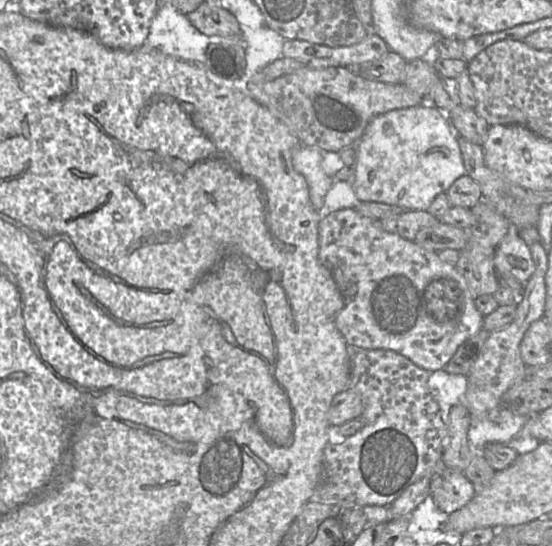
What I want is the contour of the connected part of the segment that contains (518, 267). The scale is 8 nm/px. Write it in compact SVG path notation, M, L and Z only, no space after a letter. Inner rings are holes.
M510 224L510 230L497 246L494 267L498 274L511 274L525 284L535 270L529 247Z

